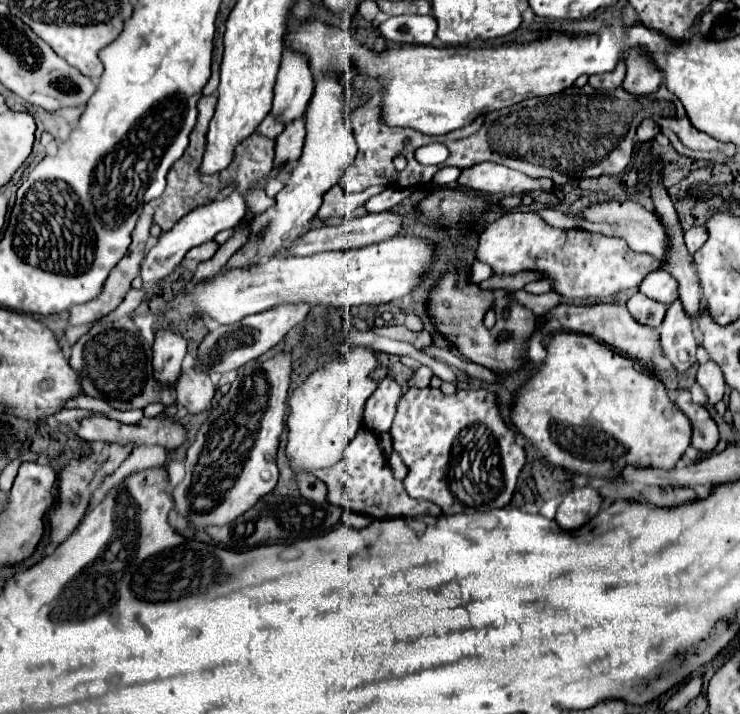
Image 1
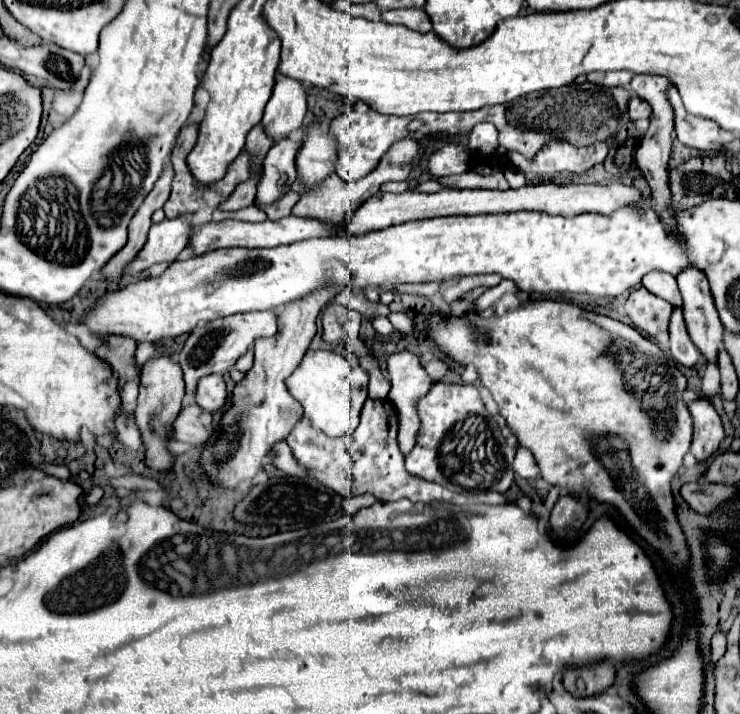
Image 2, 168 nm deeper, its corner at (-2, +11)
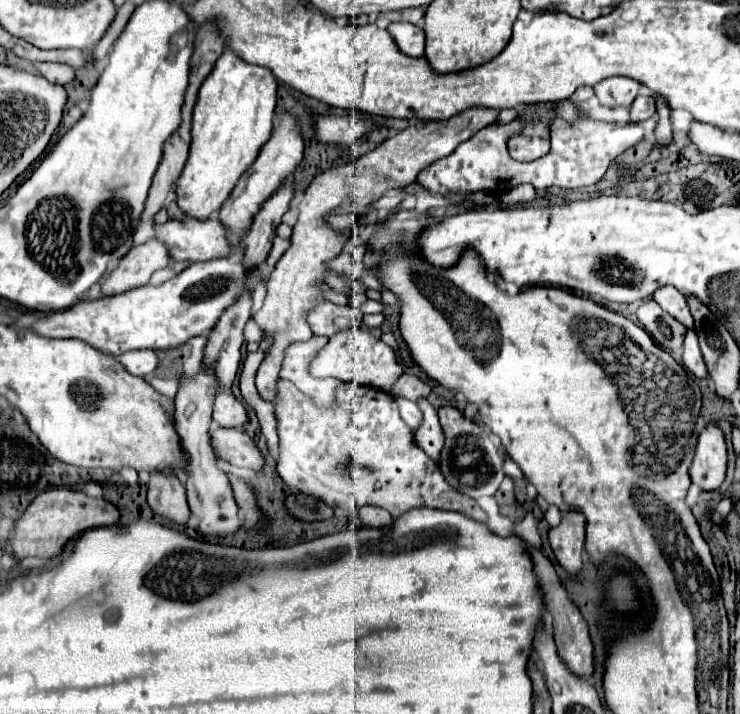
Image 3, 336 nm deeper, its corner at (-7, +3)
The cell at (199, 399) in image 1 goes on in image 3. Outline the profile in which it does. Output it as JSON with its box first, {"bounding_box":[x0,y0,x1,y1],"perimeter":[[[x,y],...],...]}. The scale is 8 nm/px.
{"bounding_box":[212,391,248,427],"perimeter":[[[222,391],[220,395],[216,395],[212,419],[220,423],[220,427],[244,427],[248,423],[246,409],[232,395],[232,391]]]}

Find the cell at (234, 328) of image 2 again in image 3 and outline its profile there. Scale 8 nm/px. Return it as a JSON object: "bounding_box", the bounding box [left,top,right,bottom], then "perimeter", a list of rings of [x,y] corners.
{"bounding_box":[176,367,242,537],"perimeter":[[[204,367],[196,373],[194,381],[182,379],[182,387],[176,395],[176,431],[182,437],[182,447],[190,457],[188,463],[188,479],[186,479],[186,493],[188,505],[192,513],[200,519],[200,531],[204,535],[226,537],[238,533],[242,527],[238,517],[238,505],[234,501],[234,493],[230,481],[224,471],[216,467],[216,455],[210,445],[210,427],[212,427],[212,403],[216,395],[216,377],[210,375]]]}

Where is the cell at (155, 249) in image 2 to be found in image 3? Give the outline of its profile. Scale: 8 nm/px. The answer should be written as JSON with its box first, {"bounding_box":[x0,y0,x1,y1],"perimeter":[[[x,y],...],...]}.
{"bounding_box":[102,239,168,295],"perimeter":[[[150,239],[144,245],[132,247],[102,283],[102,295],[116,295],[146,285],[154,271],[168,265],[168,259],[168,249],[158,239]]]}

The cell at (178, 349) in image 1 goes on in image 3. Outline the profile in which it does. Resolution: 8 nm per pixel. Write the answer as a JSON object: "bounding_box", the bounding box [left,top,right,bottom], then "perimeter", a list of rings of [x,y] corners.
{"bounding_box":[148,473,190,525],"perimeter":[[[152,473],[148,485],[148,505],[156,515],[170,519],[176,525],[186,525],[190,519],[186,489],[182,481],[170,473]]]}

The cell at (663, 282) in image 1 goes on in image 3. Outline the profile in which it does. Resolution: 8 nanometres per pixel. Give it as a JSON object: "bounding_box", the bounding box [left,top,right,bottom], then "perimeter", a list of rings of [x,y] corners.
{"bounding_box":[652,285,694,329],"perimeter":[[[666,285],[662,289],[658,289],[652,297],[664,311],[668,311],[674,319],[678,319],[682,325],[686,325],[688,329],[694,329],[694,319],[688,311],[688,303],[686,303],[686,297],[676,291],[672,285]]]}

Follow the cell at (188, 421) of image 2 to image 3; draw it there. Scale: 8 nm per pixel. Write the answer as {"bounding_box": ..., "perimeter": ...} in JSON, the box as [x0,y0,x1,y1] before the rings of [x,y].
{"bounding_box":[212,427,264,471],"perimeter":[[[216,427],[212,429],[212,447],[218,455],[218,459],[228,461],[236,467],[246,467],[252,471],[264,469],[264,455],[252,441],[252,437],[246,435],[242,429],[224,429]]]}

